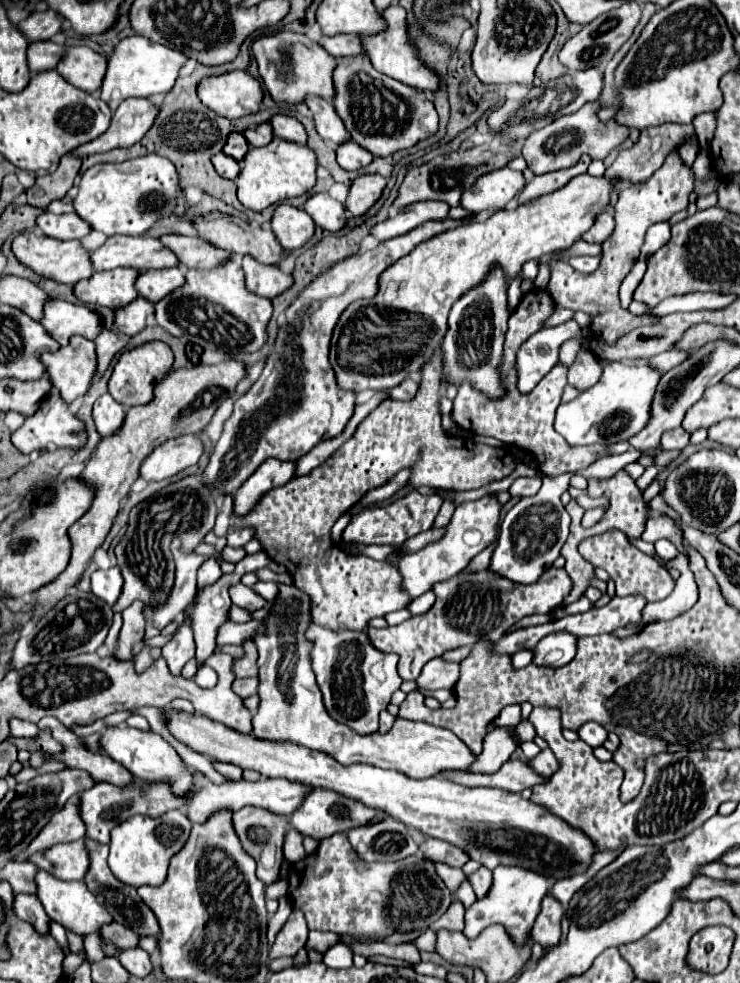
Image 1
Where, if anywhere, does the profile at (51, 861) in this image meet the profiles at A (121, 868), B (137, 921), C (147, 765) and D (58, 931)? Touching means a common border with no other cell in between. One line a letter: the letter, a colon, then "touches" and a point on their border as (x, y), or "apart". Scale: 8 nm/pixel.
A: apart
B: touches (88, 858)
C: apart
D: apart

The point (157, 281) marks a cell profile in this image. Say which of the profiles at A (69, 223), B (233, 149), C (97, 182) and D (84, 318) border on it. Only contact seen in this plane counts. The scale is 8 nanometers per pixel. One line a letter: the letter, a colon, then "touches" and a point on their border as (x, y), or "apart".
A: apart
B: apart
C: apart
D: apart

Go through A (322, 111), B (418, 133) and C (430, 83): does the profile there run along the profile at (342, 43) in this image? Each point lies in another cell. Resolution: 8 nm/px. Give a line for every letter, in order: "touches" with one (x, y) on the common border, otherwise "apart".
A: apart
B: touches (349, 55)
C: touches (361, 45)

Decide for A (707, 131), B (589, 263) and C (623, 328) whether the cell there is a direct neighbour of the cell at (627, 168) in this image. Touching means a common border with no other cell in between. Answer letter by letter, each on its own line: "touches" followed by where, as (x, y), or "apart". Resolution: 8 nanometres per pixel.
A: touches (694, 129)
B: apart
C: touches (653, 173)

